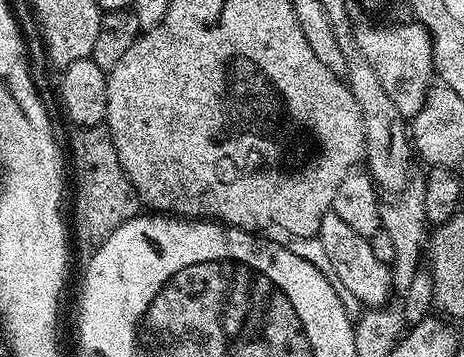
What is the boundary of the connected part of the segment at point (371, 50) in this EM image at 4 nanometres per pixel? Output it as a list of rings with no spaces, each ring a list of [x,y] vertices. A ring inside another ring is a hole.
[[[368,23],[356,28],[357,44],[377,73],[386,94],[393,99],[404,119],[413,119],[425,107],[427,92],[436,76],[431,35],[424,25],[374,25]],[[432,77],[432,78],[431,78]]]

